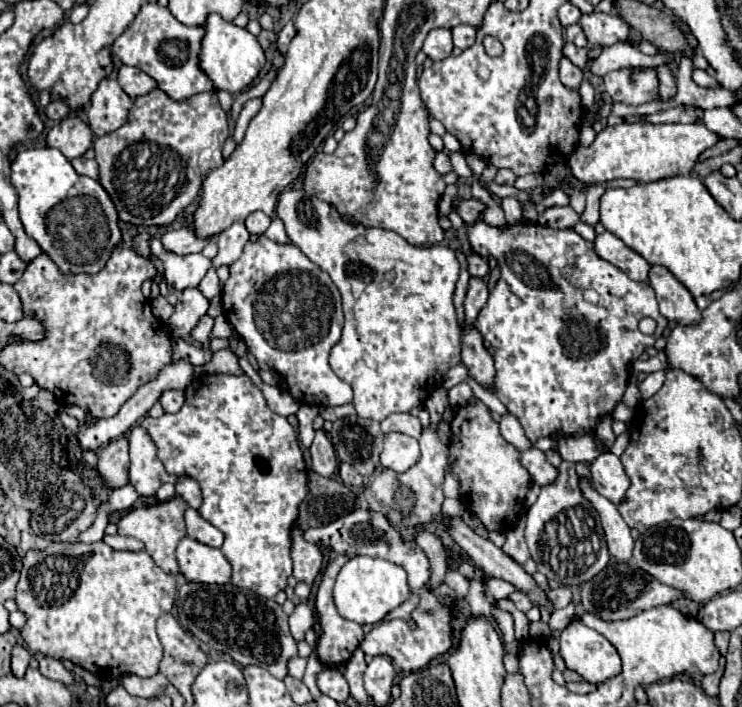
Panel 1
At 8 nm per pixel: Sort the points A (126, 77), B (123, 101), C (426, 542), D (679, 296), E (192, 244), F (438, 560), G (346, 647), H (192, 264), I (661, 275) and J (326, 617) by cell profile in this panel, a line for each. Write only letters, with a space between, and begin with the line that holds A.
A
B
C F
D I
E
G J
H

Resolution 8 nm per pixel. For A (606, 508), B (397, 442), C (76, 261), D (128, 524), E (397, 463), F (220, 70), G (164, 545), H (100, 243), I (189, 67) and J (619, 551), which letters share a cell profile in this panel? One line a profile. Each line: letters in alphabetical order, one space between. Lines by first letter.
A J
B E
C H
D G
F
I

